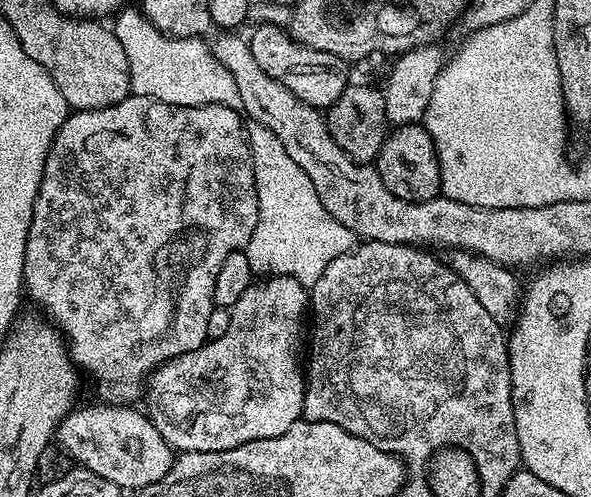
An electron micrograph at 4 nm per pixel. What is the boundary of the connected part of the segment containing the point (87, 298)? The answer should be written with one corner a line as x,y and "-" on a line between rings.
131,94
107,108
71,111
54,135
54,141
48,150
40,190
36,194
32,222
28,226
22,283
25,291
29,295
31,292
35,302
47,312
45,315
49,323
68,341
70,359
85,375
87,372
92,379
99,380
97,399
107,404
130,406
143,399
144,381
160,365
180,354
188,354
201,348
206,343
208,316
216,307
216,274
220,274
220,265
228,259
228,254
245,249
252,238
252,230
256,230
257,221
256,178
243,113
223,104
172,106
168,102

